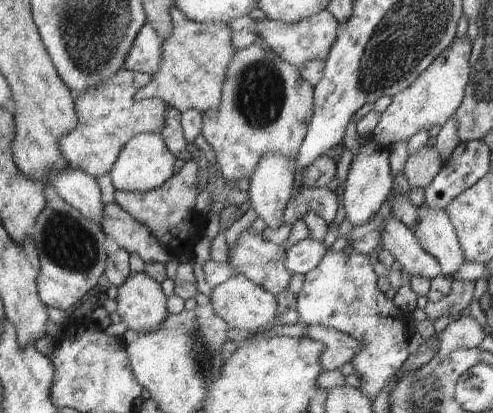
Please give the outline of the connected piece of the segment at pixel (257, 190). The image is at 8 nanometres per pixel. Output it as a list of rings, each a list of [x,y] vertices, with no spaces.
[[[267,153],[256,164],[249,181],[246,199],[258,214],[258,218],[262,218],[269,228],[278,228],[283,224],[284,210],[294,191],[297,168],[296,156],[289,158],[281,156],[279,153]]]

